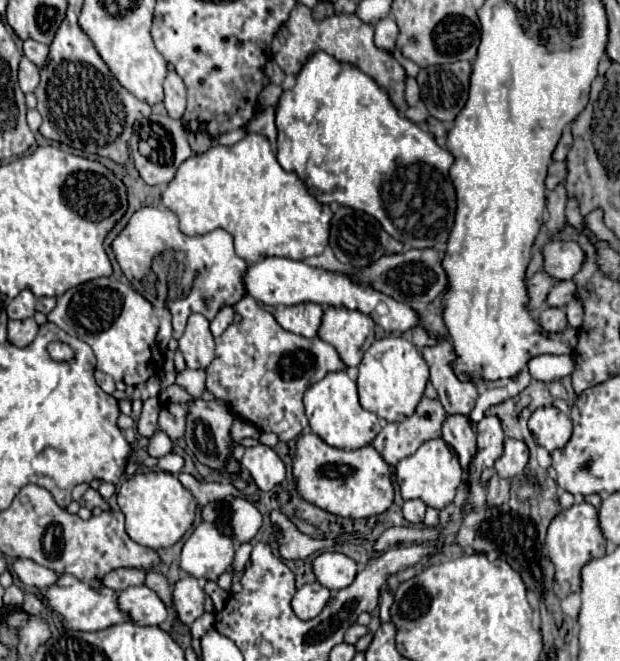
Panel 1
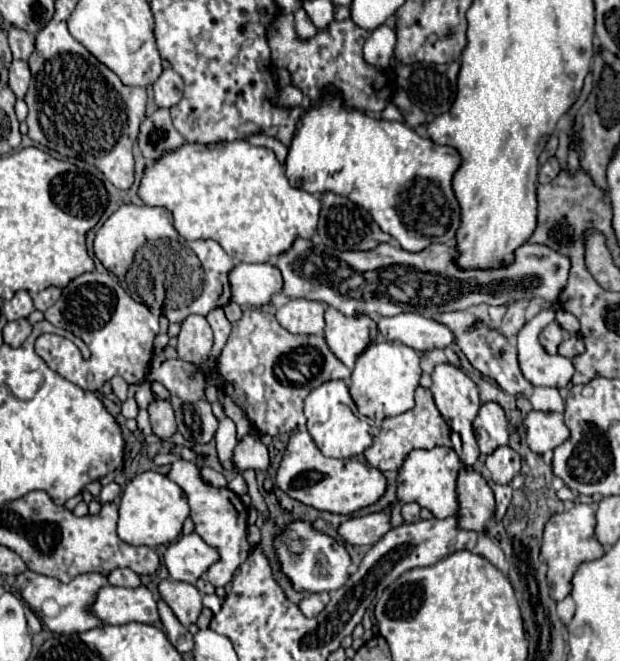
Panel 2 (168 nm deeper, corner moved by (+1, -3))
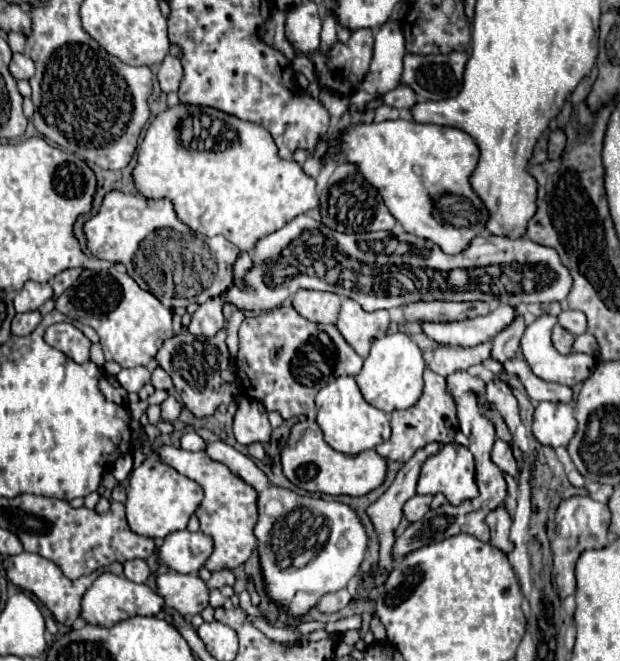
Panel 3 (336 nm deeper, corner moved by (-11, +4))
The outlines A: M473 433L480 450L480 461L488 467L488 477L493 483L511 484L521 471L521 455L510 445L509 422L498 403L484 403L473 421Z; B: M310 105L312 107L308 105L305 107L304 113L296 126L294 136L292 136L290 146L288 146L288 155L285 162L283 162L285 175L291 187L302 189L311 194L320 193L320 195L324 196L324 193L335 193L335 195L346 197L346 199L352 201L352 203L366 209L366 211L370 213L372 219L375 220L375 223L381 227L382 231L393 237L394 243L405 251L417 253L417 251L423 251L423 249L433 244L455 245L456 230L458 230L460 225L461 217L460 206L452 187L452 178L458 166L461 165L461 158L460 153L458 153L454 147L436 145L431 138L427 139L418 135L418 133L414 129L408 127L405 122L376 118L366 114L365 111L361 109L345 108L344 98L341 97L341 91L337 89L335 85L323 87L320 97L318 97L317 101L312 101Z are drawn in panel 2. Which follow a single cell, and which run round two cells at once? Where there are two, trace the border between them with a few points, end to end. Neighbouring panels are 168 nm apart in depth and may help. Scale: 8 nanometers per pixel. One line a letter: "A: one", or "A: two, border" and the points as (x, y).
A: two, border (509, 445), (503, 444), (498, 446), (483, 462)
B: one

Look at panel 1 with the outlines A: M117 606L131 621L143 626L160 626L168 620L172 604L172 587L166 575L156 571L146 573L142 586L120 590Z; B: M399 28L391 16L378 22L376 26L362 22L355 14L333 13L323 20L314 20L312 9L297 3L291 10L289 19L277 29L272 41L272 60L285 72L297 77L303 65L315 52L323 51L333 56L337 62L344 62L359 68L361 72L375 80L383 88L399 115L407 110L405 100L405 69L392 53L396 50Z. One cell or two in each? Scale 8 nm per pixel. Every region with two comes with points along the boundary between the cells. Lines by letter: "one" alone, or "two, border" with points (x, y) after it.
A: two, border (144, 585), (146, 584), (154, 591), (167, 611)
B: two, border (374, 26), (373, 42), (380, 49), (391, 53)

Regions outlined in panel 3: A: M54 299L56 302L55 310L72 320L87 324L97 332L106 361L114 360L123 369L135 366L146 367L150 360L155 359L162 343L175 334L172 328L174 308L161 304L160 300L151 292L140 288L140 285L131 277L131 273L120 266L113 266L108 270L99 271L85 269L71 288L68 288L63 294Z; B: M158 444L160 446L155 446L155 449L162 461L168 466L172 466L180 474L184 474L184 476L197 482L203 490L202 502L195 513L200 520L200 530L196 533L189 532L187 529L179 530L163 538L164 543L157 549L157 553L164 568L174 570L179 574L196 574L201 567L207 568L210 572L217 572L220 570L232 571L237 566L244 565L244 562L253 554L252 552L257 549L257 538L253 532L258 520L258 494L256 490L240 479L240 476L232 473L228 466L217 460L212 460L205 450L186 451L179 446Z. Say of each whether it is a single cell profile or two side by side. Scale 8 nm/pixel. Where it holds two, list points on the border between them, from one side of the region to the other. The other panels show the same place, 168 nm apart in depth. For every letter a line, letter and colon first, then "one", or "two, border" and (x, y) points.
A: one
B: two, border (199, 531), (207, 534), (212, 543), (212, 549), (202, 564), (203, 566)

